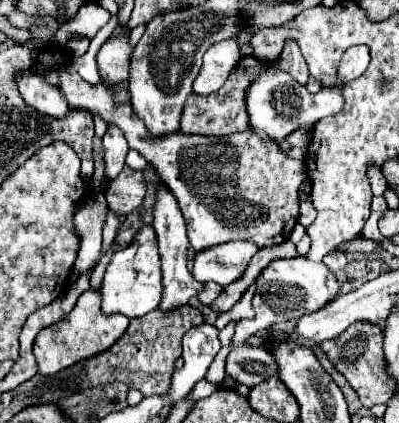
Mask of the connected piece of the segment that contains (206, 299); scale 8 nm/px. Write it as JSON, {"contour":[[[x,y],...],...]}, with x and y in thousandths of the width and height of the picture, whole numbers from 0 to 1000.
{"contour":[[[514,667],[514,686],[499,695],[499,709],[504,709],[509,719],[529,719],[534,709],[544,709],[544,704],[559,695],[559,686],[564,686],[564,681],[544,676],[544,667]]]}

